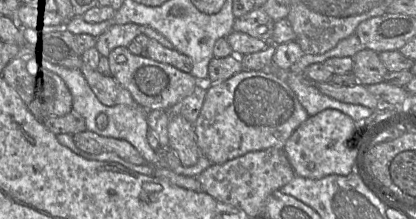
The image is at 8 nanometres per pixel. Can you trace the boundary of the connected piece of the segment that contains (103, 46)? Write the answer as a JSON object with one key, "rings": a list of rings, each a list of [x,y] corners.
{"rings":[[[134,23],[114,24],[97,37],[96,48],[101,56],[108,57],[115,48],[128,47],[136,36],[140,34],[145,34],[149,38],[155,39],[166,48],[174,49],[172,43],[153,28]]]}

